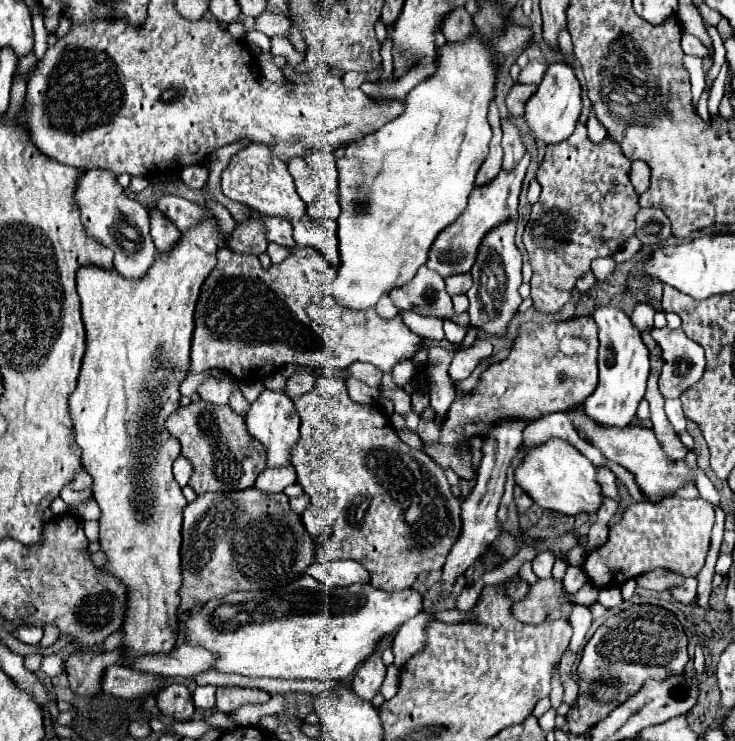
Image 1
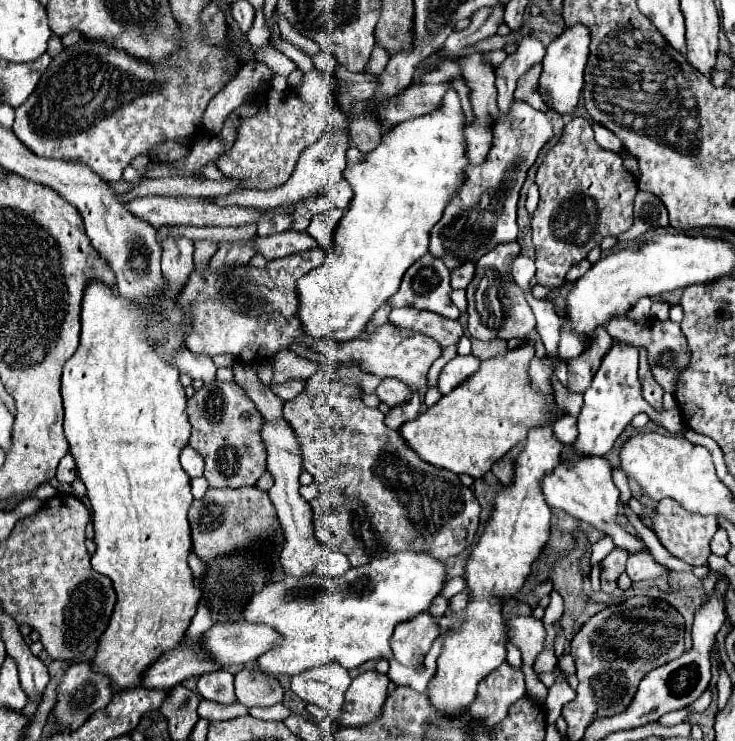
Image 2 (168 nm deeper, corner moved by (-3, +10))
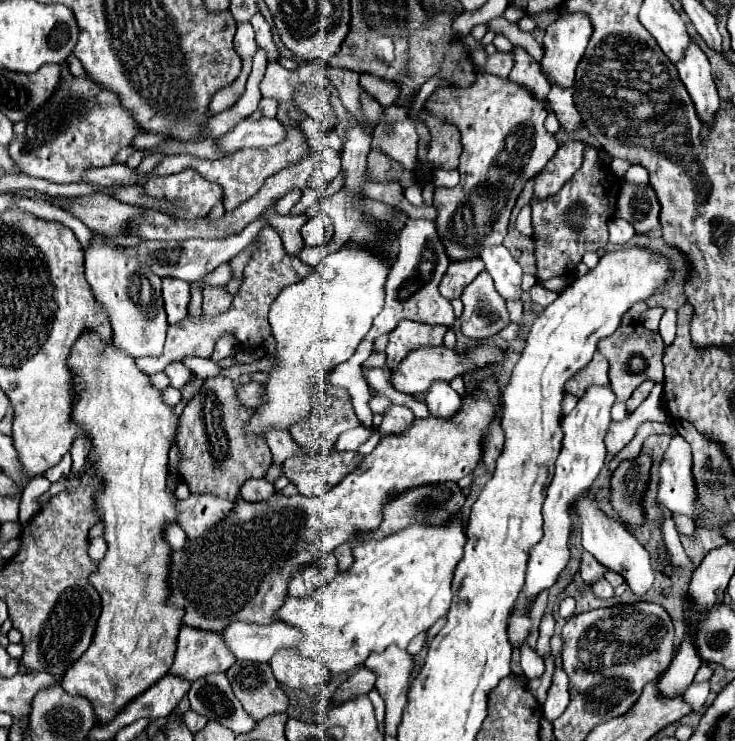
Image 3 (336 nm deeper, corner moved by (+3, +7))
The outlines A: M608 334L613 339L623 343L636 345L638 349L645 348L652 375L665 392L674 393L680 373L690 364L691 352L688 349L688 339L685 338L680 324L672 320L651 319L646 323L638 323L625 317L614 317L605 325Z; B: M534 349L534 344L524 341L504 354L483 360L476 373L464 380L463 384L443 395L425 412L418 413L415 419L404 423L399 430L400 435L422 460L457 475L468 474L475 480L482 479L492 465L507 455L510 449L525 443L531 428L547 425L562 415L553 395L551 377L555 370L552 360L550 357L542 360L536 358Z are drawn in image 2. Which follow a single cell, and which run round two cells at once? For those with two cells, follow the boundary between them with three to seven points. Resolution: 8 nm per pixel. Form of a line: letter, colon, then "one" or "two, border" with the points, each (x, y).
A: one
B: two, border (535, 357), (529, 363), (528, 374), (530, 383), (541, 391), (552, 393)

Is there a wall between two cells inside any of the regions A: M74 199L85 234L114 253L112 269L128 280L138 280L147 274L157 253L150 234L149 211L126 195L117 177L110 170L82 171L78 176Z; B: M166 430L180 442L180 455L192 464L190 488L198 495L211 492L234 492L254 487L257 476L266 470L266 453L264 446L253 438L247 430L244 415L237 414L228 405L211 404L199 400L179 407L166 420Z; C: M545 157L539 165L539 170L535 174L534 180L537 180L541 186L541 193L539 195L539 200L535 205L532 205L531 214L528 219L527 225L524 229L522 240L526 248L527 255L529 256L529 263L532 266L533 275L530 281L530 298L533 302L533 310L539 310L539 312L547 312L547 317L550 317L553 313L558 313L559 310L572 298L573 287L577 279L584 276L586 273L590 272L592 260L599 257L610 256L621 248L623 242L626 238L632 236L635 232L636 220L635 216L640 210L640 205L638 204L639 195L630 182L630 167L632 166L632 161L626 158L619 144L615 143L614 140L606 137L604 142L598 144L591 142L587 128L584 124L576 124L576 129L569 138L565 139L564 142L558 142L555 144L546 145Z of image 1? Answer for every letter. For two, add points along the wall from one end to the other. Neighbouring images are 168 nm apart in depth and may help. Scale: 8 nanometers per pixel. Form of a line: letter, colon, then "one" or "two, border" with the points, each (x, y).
A: one
B: one
C: one

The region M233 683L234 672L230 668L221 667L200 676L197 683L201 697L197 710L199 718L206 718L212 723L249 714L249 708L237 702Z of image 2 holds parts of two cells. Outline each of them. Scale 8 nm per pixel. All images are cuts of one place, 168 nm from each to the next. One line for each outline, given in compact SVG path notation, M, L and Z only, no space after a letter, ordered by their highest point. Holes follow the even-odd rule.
M221 667L200 676L197 692L203 700L231 704L237 701L233 683L234 672L230 668Z
M201 699L197 712L199 718L206 718L212 723L248 715L249 708L237 701L231 704L220 704L220 702Z

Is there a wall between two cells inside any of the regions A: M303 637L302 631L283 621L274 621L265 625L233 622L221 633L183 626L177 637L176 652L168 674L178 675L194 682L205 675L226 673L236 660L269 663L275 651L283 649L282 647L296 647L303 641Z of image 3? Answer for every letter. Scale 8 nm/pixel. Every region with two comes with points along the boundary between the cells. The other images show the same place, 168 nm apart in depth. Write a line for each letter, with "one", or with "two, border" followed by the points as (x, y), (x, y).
A: two, border (221, 631), (223, 641), (237, 659)

